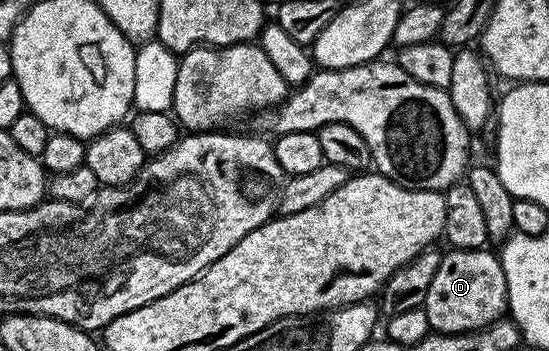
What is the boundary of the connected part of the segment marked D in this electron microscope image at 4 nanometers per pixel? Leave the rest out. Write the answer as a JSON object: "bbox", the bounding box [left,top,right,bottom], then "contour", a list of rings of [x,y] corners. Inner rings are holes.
{"bbox":[423,248,509,333],"contour":[[[488,248],[453,249],[442,256],[423,306],[432,332],[473,333],[506,316],[509,307],[507,279],[503,275],[500,256],[489,252]]]}

